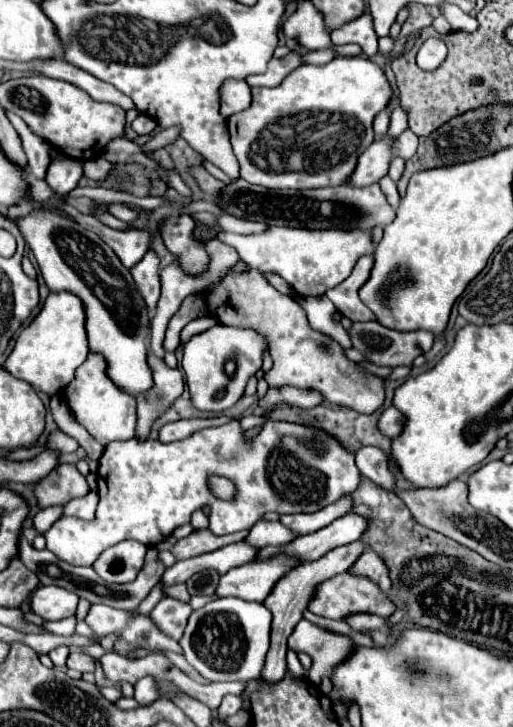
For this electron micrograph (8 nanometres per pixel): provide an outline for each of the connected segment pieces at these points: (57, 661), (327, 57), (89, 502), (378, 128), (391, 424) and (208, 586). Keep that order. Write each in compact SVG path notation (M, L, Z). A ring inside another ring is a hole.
M58 646L58 648L50 650L48 656L50 656L50 660L54 662L56 668L64 670L66 668L66 658L68 658L68 646Z
M314 50L314 52L308 52L304 56L306 64L326 64L334 58L334 52L332 50Z
M90 492L84 498L76 498L64 506L64 516L74 516L82 520L92 520L96 516L96 504L98 504L98 494Z
M384 110L384 112L380 112L380 114L376 116L376 120L374 120L374 132L376 132L378 136L386 134L386 132L388 132L388 124L390 124L390 114Z
M390 406L390 408L386 408L386 410L382 412L382 416L380 416L380 422L378 422L378 428L380 428L380 432L382 432L384 436L396 438L398 434L402 434L402 430L404 430L404 424L406 424L406 418L404 418L404 414L402 414L398 408Z
M200 572L200 574L192 576L186 582L186 586L192 596L212 596L212 594L216 594L218 580L220 580L218 572Z

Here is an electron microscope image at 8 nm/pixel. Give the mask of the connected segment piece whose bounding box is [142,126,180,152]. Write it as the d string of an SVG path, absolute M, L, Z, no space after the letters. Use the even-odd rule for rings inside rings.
M174 126L174 128L164 128L164 130L160 130L160 132L154 136L154 140L152 140L152 142L144 144L144 146L142 146L142 150L144 150L144 152L148 152L148 150L164 148L164 146L172 144L176 138L180 138L180 130L178 130L176 126Z

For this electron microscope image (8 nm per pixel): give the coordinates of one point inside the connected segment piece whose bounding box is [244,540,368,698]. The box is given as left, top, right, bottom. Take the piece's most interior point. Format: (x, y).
(289, 599)

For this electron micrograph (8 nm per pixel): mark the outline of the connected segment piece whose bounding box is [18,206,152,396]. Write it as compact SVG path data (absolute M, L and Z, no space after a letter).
M38 206L32 214L18 218L18 228L30 244L40 272L54 292L68 290L86 304L86 330L92 352L100 352L108 362L108 376L132 396L152 388L152 372L146 362L146 338L150 332L148 310L136 292L136 284L116 254L100 236L82 228L58 210Z

